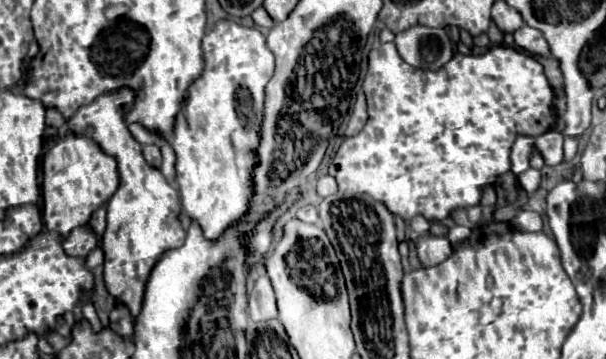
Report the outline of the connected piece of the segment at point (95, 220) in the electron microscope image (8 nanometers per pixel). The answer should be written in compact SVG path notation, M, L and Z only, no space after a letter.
M99 207L95 213L93 213L93 217L91 217L91 221L89 221L89 225L91 225L91 229L101 237L103 235L103 231L105 231L105 221L107 219L107 209L105 207Z

